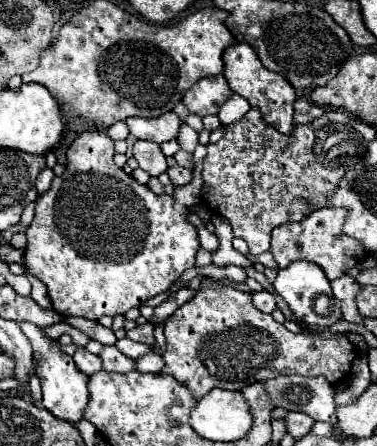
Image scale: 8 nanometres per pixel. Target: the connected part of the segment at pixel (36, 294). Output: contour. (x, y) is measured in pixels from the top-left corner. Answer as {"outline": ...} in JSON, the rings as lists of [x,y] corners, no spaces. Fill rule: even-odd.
{"outline":[[[24,271],[24,275],[28,278],[30,283],[32,284],[32,290],[30,297],[40,305],[43,309],[53,309],[50,298],[47,294],[46,286],[38,279],[34,278],[33,275],[28,273],[28,271]]]}

